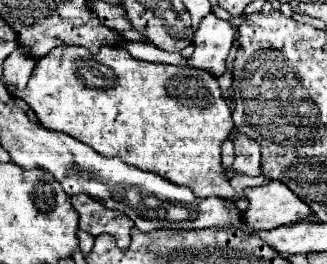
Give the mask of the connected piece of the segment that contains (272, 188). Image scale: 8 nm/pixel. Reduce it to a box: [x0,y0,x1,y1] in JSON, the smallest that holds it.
[242,180,310,230]

